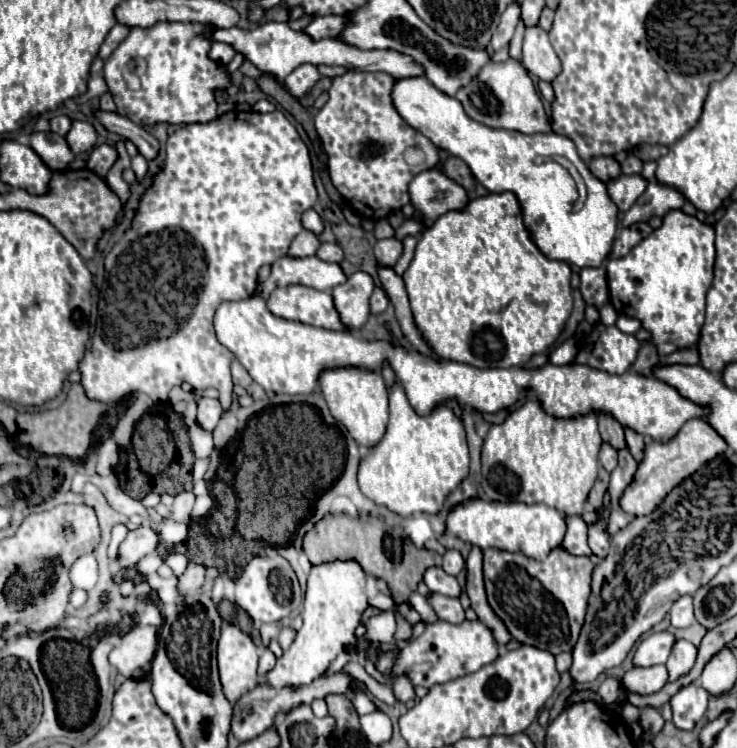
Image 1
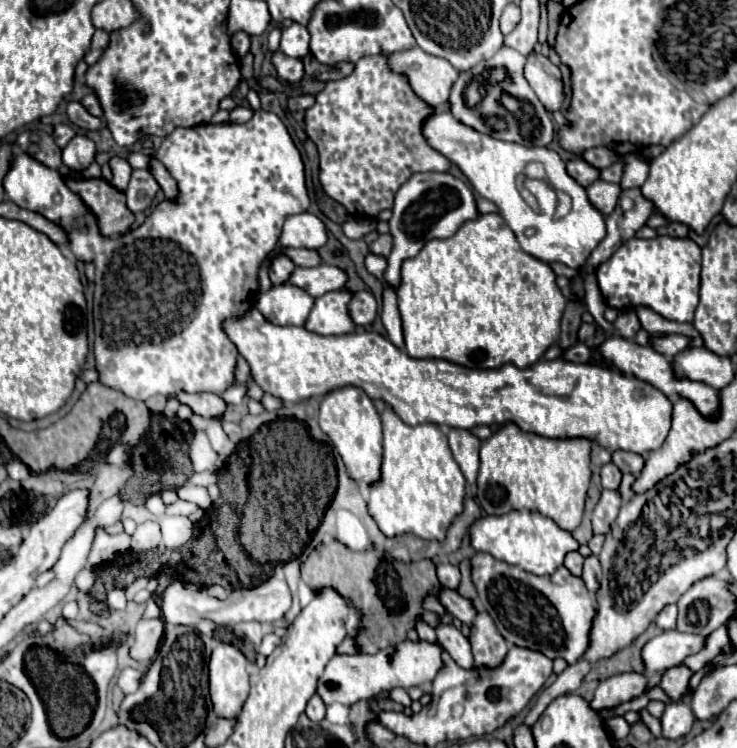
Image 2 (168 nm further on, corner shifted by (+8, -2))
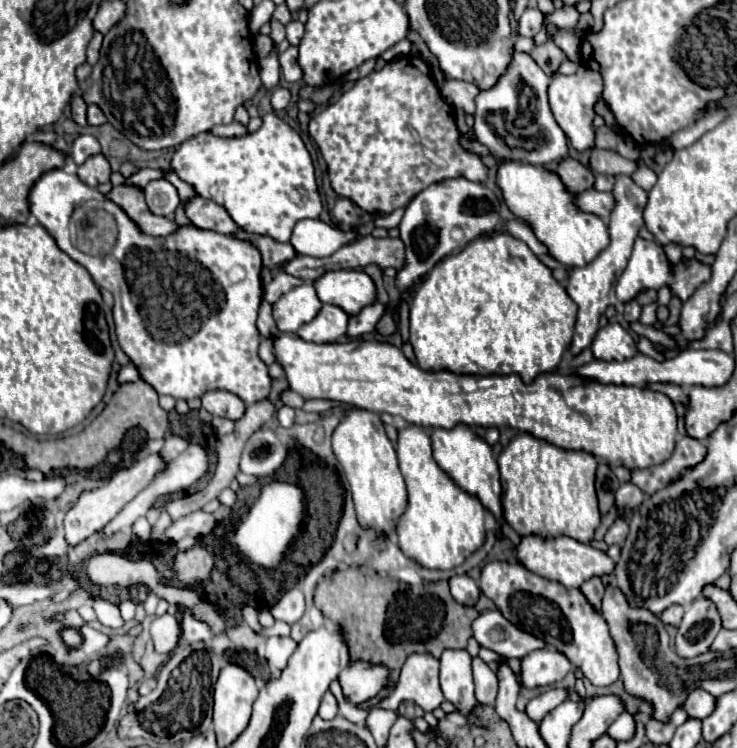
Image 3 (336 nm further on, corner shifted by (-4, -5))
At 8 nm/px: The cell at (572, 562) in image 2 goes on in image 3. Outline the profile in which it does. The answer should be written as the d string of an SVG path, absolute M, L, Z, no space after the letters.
M592 576L590 580L586 580L582 586L580 586L582 594L588 598L588 602L600 610L600 600L602 600L602 594L604 594L604 584L600 580L600 576Z

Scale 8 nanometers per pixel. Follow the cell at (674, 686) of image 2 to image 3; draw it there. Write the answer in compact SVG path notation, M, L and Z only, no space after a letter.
M694 688L694 690L688 694L688 698L684 700L682 708L688 712L688 716L698 718L698 720L704 720L704 718L712 712L714 704L716 704L716 698L714 698L712 694L704 692L702 688Z

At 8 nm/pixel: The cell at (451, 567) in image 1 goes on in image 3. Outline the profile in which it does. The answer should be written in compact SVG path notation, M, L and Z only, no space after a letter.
M452 576L450 578L450 592L452 592L452 596L460 602L460 604L464 604L464 606L474 606L476 604L476 600L478 600L478 596L480 596L480 590L478 590L478 586L474 584L474 580L470 578L470 576Z

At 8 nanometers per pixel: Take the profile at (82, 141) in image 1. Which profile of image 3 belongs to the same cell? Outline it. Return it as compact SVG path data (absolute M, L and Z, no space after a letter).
M102 152L90 156L84 164L78 166L78 176L88 186L98 186L102 182L108 182L110 172L112 172L110 164L108 164L108 160L106 160L106 156Z

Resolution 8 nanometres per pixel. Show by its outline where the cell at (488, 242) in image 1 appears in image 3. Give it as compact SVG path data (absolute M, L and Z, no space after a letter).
M498 232L498 234L480 234L476 240L472 240L464 250L460 250L458 254L450 254L446 258L442 258L422 280L422 284L418 286L418 290L412 296L410 302L410 344L414 348L416 354L416 362L420 368L424 370L450 370L456 374L520 374L520 378L524 382L532 382L540 372L554 372L564 356L564 352L568 350L572 336L574 336L574 322L576 322L576 312L578 306L576 302L568 296L568 292L564 290L564 286L560 282L556 282L556 278L552 276L552 270L546 268L538 256L526 246L526 242L510 236L508 232Z

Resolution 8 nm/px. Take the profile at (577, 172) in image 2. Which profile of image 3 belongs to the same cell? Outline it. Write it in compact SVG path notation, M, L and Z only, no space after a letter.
M564 158L556 168L556 174L564 180L566 188L574 194L580 194L594 186L594 172L574 158Z

